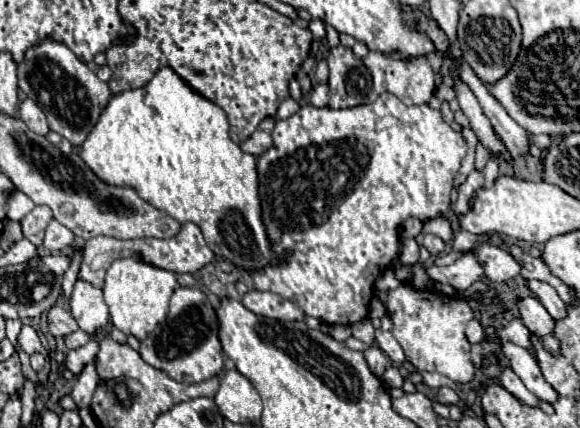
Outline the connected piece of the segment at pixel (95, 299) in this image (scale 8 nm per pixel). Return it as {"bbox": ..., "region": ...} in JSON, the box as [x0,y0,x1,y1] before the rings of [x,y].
{"bbox":[69,281,109,337],"region":[[[85,281],[75,283],[69,307],[79,329],[91,337],[101,333],[109,325],[109,309],[103,301],[103,291],[93,287],[91,283]]]}

